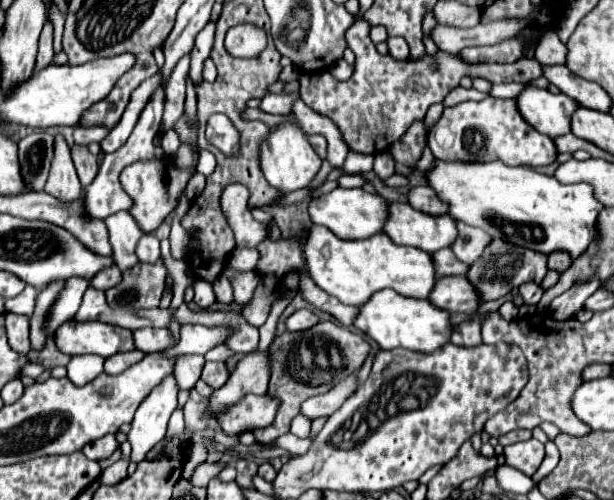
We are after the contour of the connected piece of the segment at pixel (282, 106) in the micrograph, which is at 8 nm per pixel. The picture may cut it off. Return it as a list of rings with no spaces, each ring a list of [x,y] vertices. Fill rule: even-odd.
[[[297,91],[295,93],[277,93],[277,95],[265,95],[263,101],[261,101],[261,109],[263,111],[269,111],[269,113],[275,113],[275,115],[281,115],[281,113],[289,113],[293,103],[297,101]]]

